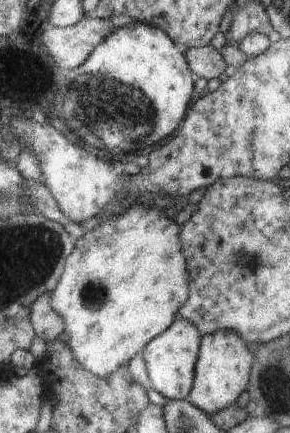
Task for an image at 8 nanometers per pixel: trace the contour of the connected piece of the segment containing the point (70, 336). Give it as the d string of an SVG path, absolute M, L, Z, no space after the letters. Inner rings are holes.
M136 203L125 214L100 222L75 242L61 278L50 293L51 308L63 316L67 334L64 340L86 371L105 378L119 366L128 364L150 340L175 322L179 308L189 298L189 272L179 234L181 225L169 218L163 208L145 208Z

